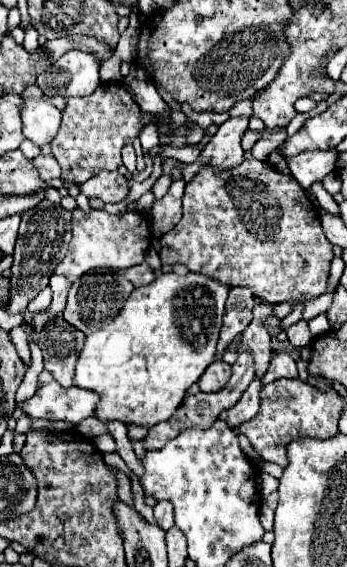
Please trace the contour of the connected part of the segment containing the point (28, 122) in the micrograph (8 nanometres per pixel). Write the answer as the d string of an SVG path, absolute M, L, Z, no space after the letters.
M25 99L21 103L23 135L35 145L51 143L61 125L61 111L47 99Z

